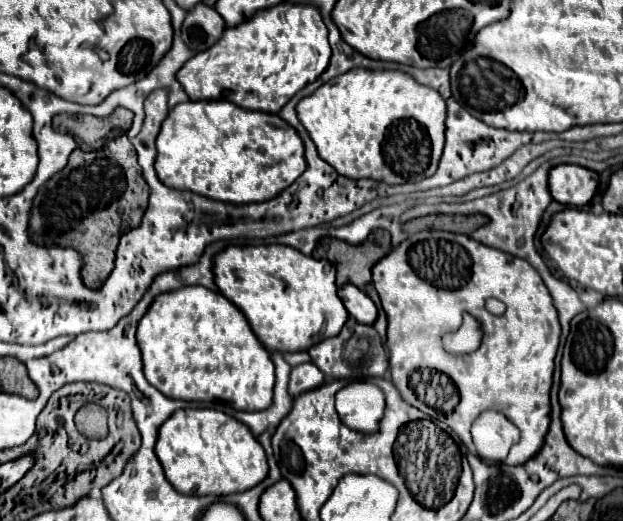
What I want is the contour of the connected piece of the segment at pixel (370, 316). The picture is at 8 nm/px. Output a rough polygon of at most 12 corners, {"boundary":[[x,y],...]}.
{"boundary":[[356,285],[338,291],[346,311],[360,323],[376,321],[376,305]]}

